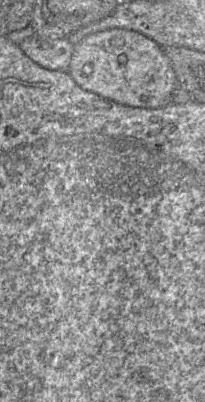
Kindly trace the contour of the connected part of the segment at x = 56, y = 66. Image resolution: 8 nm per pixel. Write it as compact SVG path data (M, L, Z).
M36 34L18 44L33 61L51 70L68 71L74 44L67 38L42 38Z

